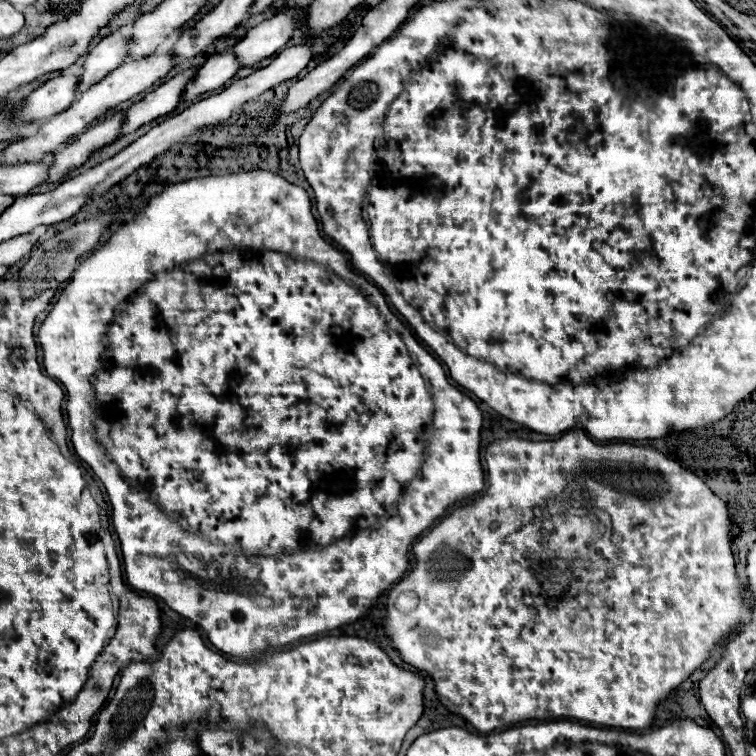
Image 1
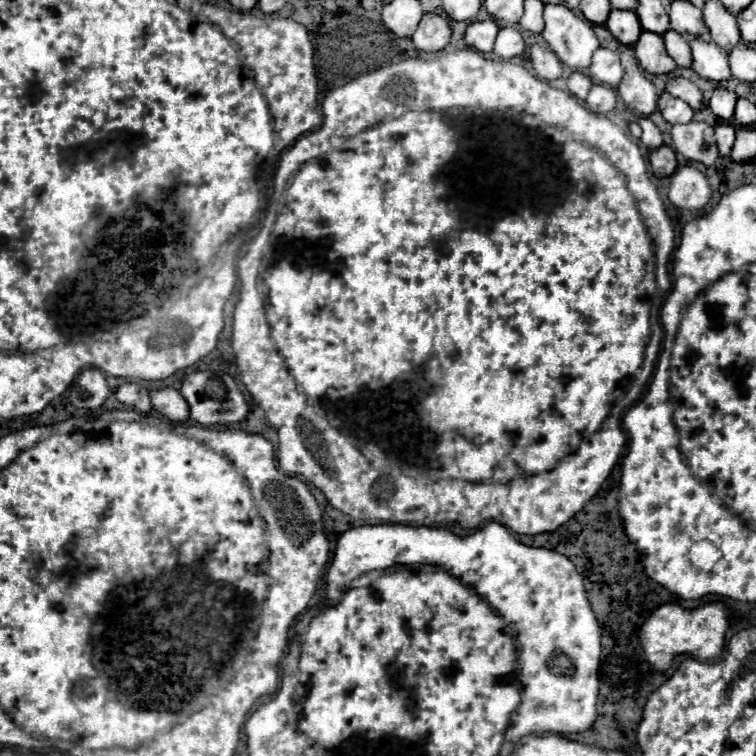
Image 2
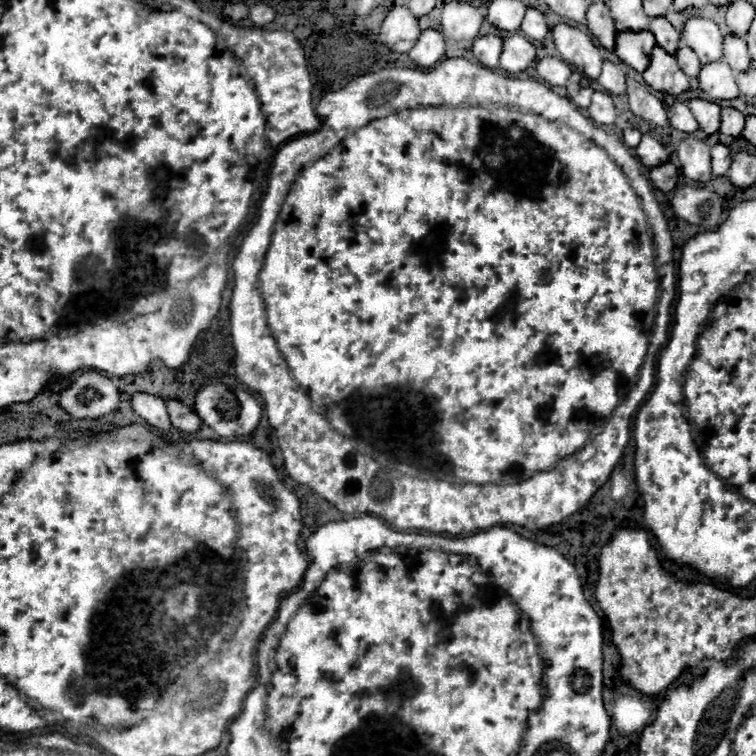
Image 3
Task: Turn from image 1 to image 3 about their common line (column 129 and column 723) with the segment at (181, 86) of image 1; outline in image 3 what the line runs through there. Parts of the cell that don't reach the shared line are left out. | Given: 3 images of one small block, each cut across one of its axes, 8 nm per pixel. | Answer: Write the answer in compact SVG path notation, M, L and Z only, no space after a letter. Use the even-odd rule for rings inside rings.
M722 108L722 126L720 126L720 132L726 134L726 136L742 136L742 130L744 130L744 114L740 114L736 108Z

